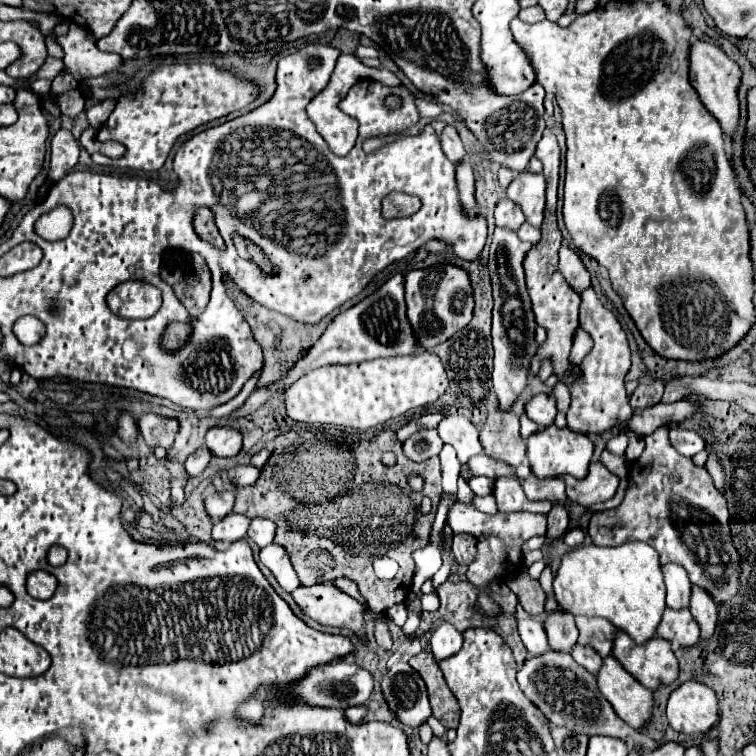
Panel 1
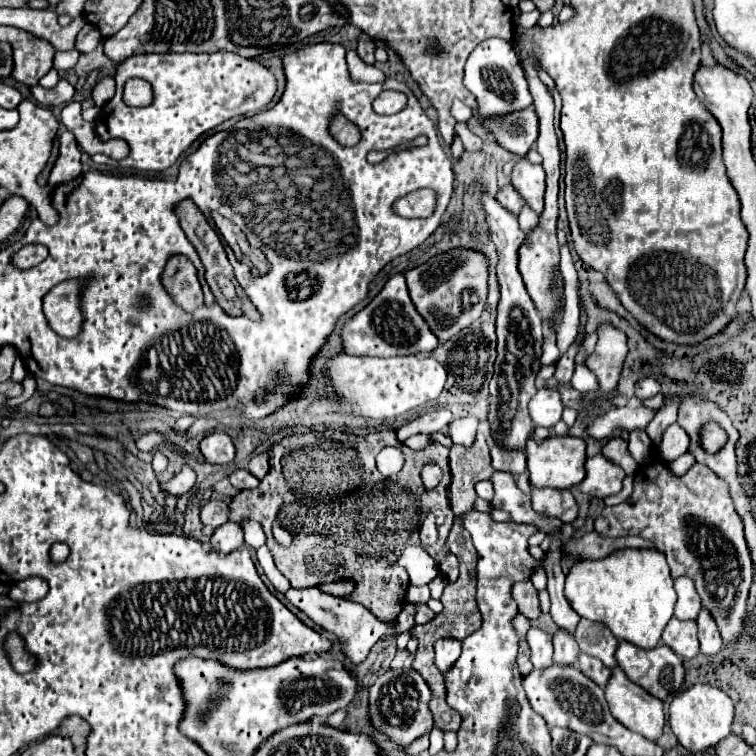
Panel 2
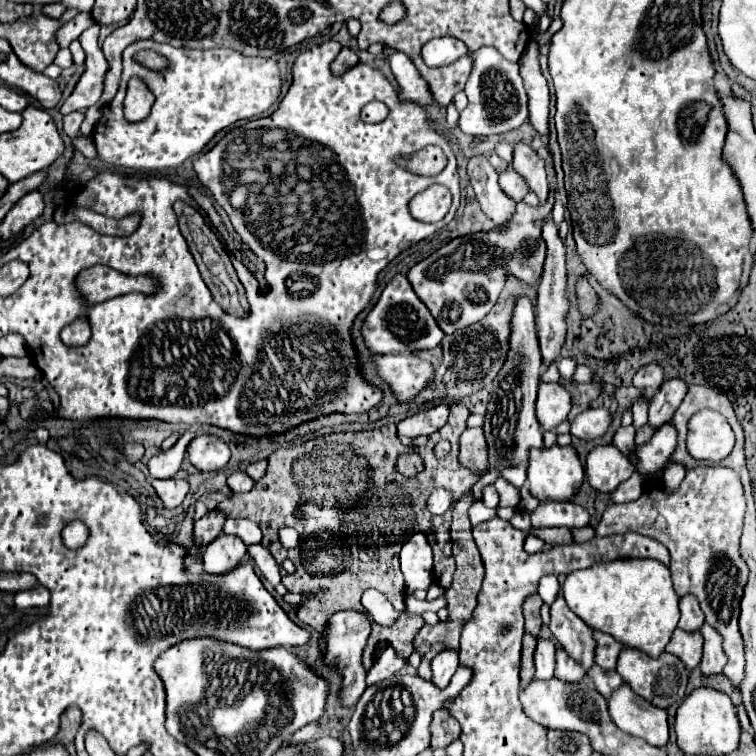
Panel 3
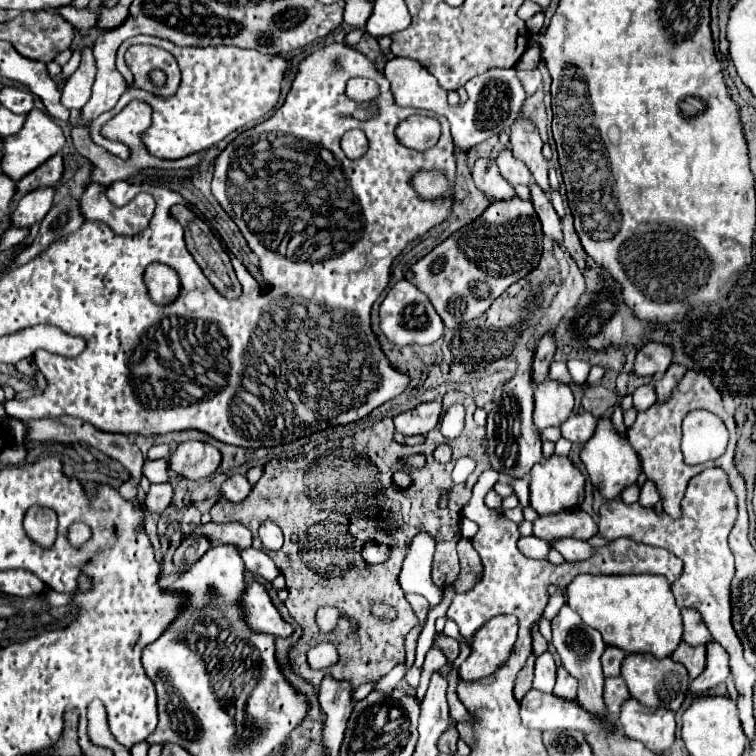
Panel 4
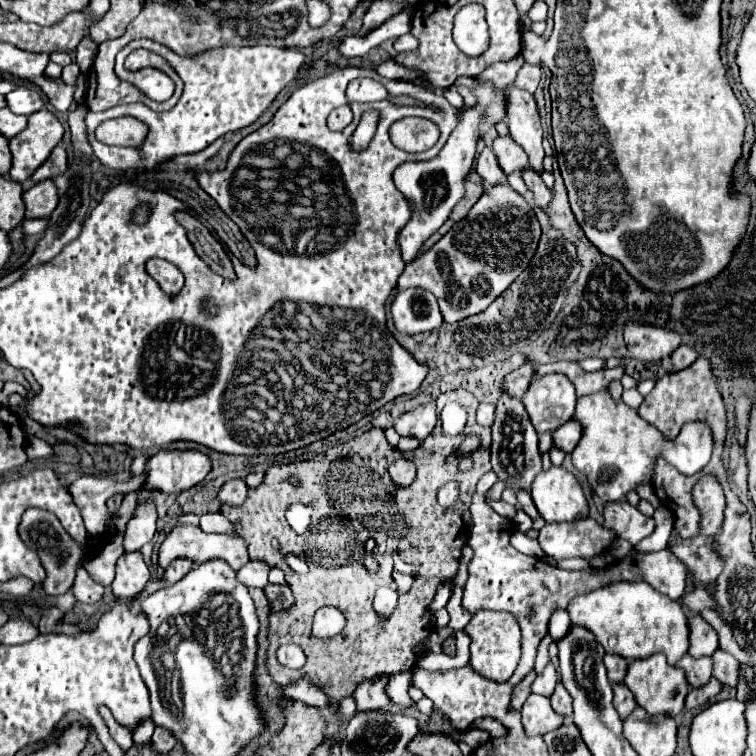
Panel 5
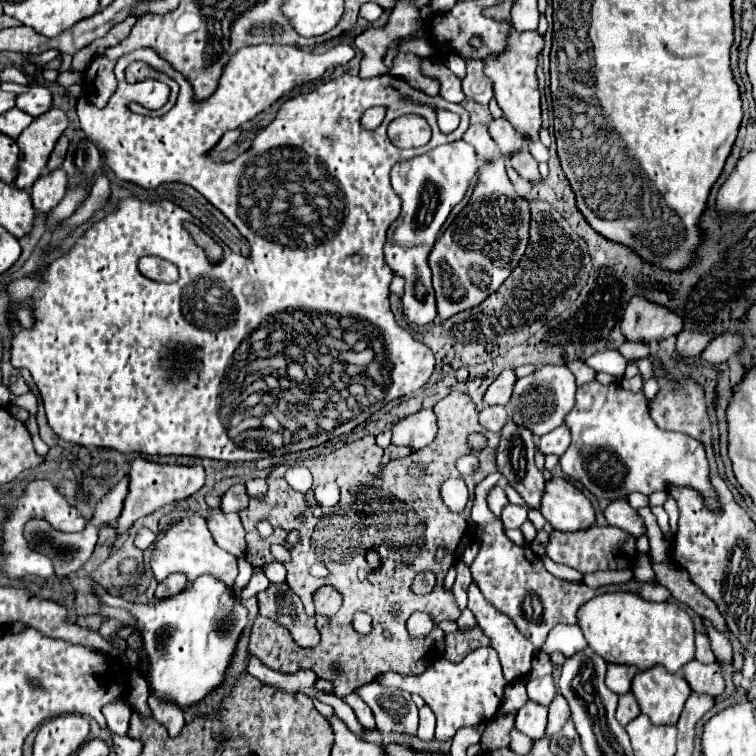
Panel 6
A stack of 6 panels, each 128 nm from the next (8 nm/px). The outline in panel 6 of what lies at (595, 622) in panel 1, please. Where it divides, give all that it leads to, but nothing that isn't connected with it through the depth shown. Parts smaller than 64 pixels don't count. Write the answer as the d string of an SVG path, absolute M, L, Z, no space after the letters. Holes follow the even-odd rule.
M608 664L606 686L612 692L616 692L618 696L626 694L626 692L630 692L630 684L632 684L632 678L636 674L638 674L638 668L624 668L624 666L618 666L618 664Z

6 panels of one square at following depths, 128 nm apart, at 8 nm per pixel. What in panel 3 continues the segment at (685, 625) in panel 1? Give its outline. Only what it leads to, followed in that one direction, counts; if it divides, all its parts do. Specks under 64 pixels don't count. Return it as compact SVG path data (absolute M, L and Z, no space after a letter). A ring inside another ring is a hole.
M676 630L672 640L668 642L668 652L678 656L686 668L692 672L694 668L698 668L700 660L702 660L702 634L700 632L684 632L684 630Z

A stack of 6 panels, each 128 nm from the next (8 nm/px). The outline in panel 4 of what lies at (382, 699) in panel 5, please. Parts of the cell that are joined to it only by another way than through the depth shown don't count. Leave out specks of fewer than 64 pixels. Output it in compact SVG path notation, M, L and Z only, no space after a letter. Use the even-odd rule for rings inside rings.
M404 664L396 666L396 668L390 670L386 676L382 676L380 680L376 680L374 690L376 690L376 692L384 692L384 694L388 694L388 692L392 692L392 690L396 688L396 684L398 684L402 678L404 678Z

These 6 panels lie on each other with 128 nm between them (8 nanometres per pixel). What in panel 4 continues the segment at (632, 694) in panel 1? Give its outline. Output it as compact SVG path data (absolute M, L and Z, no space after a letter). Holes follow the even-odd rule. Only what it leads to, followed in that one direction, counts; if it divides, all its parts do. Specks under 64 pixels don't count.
M634 698L624 704L618 716L618 724L622 726L622 732L628 738L642 742L654 754L662 754L674 742L674 714L664 708L650 710Z

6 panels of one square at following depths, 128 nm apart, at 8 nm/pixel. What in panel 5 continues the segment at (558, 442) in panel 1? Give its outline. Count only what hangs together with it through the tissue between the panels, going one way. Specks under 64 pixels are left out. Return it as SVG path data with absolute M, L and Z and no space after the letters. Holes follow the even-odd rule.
M552 466L536 476L532 500L546 522L572 522L588 516L588 502L582 486L562 466Z

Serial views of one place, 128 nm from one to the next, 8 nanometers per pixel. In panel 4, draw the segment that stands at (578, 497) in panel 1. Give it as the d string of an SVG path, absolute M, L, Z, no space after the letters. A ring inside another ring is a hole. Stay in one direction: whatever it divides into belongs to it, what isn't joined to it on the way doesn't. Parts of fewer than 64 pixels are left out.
M598 418L598 426L596 432L592 436L592 440L588 440L580 452L580 460L586 466L586 472L590 476L590 482L594 488L598 488L598 492L606 498L606 500L614 500L622 494L622 490L630 484L636 482L636 478L640 476L640 456L636 454L636 450L630 446L630 442L626 438L622 438L612 420L610 418Z

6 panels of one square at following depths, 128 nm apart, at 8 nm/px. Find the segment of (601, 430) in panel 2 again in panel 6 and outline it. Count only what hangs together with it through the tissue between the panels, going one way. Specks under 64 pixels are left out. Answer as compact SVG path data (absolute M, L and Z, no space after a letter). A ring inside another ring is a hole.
M562 424L560 428L556 428L556 430L540 436L540 438L536 440L536 450L538 450L540 454L544 454L544 456L548 456L548 454L560 456L560 454L564 452L564 448L568 448L568 440L570 440L570 436L568 436L568 426Z

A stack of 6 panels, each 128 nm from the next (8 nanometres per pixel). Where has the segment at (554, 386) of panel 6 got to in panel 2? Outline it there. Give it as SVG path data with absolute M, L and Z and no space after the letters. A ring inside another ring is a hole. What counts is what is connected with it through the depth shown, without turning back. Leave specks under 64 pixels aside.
M540 388L536 396L530 400L530 416L536 426L546 426L552 428L556 422L562 418L562 400L558 390L552 388Z

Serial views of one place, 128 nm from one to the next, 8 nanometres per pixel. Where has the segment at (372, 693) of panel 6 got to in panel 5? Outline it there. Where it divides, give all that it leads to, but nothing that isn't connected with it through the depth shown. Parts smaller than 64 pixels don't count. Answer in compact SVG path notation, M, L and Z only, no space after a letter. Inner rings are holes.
M398 672L392 674L384 692L388 696L388 700L398 706L398 708L410 708L414 706L414 700L408 696L408 682L410 682L410 672Z

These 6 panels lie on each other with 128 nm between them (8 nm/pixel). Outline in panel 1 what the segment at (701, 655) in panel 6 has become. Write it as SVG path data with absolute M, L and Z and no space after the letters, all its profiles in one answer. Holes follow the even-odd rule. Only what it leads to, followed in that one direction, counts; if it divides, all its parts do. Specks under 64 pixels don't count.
M666 564L662 566L664 572L664 580L666 580L666 588L668 588L668 606L672 610L682 610L690 606L690 592L692 592L692 584L688 580L688 574L684 572L684 568L680 568L678 564Z

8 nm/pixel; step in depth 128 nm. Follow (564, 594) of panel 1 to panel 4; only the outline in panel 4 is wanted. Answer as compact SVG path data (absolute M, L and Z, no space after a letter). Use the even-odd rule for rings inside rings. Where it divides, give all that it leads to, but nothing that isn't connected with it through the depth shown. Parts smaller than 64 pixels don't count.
M578 576L566 592L566 604L580 614L580 618L596 628L608 646L616 646L626 654L650 652L656 658L668 658L682 642L682 616L672 590L660 576Z

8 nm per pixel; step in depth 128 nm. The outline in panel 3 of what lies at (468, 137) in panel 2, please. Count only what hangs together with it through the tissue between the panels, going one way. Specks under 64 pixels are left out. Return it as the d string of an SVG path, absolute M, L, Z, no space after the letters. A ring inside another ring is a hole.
M474 156L468 162L470 184L476 192L476 200L482 210L494 220L494 224L504 224L512 218L516 202L498 186L498 172L488 162L486 156ZM524 296L518 300L512 316L512 336L508 358L494 380L492 400L484 416L484 436L488 442L488 462L492 468L528 466L528 450L542 448L542 428L534 416L536 390L540 384L540 348L534 322L534 304Z

